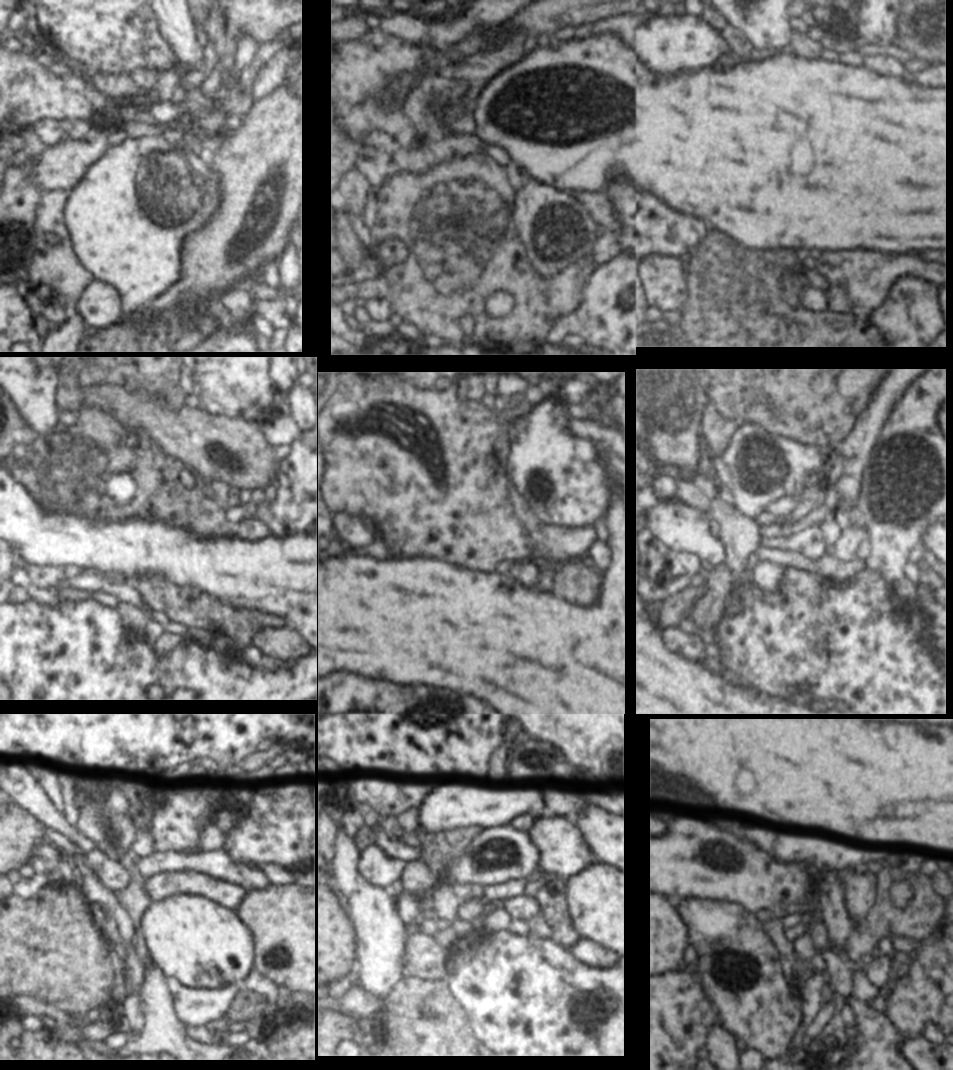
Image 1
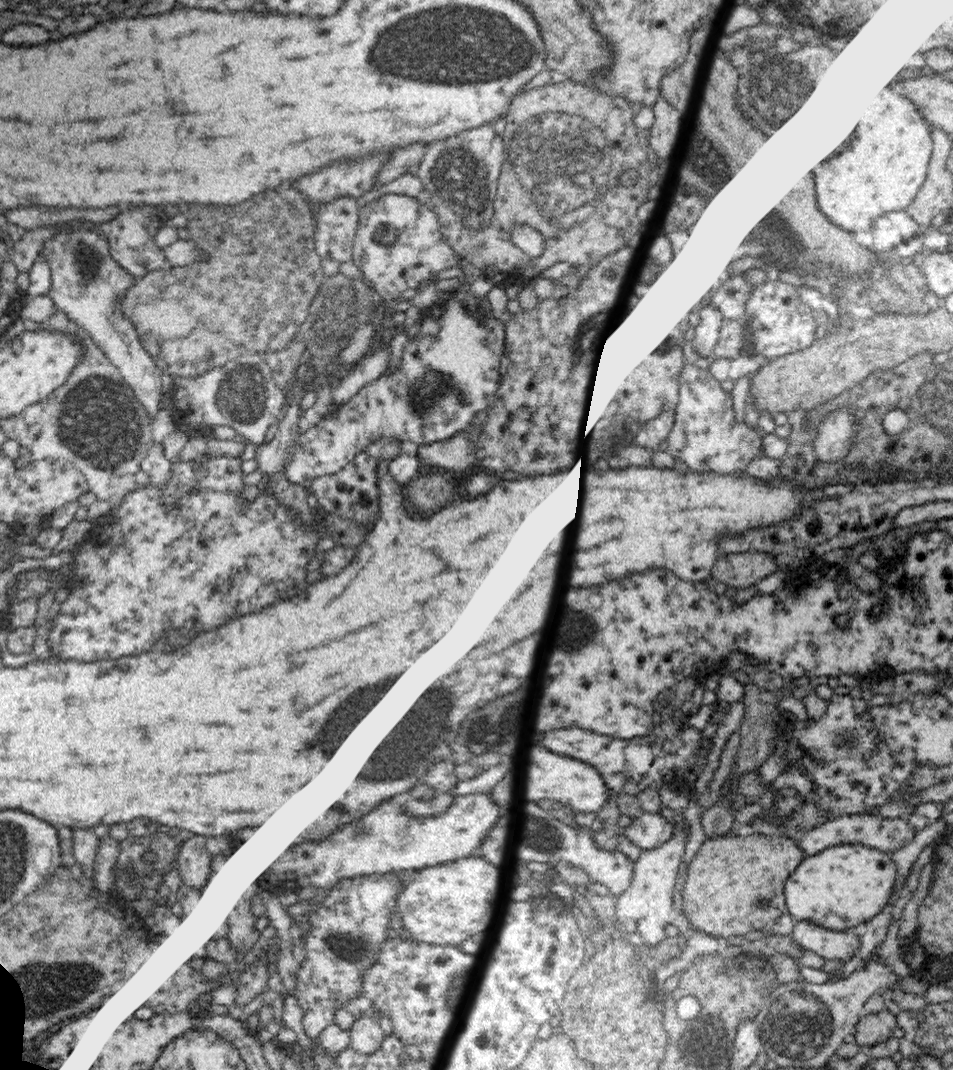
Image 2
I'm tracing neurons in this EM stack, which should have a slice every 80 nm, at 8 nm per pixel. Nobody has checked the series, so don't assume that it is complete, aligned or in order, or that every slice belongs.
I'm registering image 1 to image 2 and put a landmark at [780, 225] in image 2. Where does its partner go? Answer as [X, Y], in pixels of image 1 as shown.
[209, 290]

